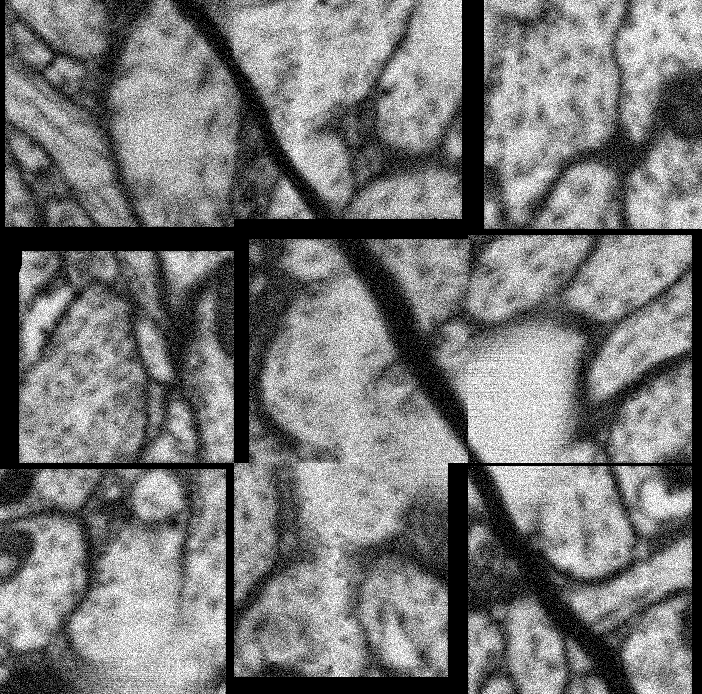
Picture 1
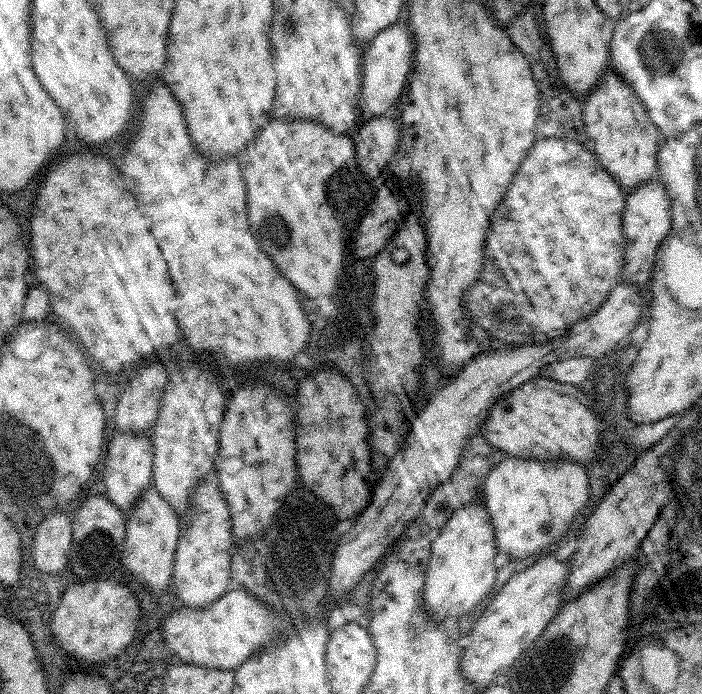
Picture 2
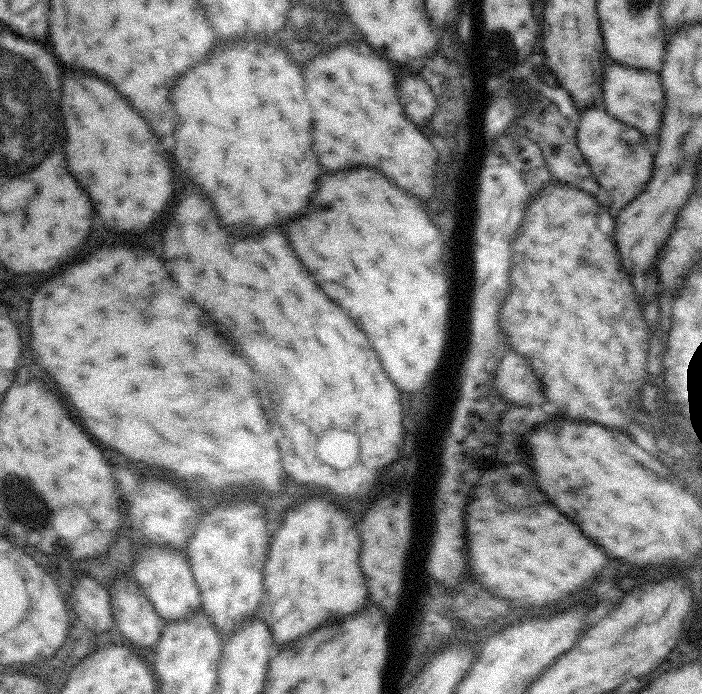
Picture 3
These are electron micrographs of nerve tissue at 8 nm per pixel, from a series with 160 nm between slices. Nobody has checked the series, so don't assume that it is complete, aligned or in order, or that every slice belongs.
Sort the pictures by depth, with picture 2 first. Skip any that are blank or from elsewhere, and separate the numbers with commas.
2, 3, 1

